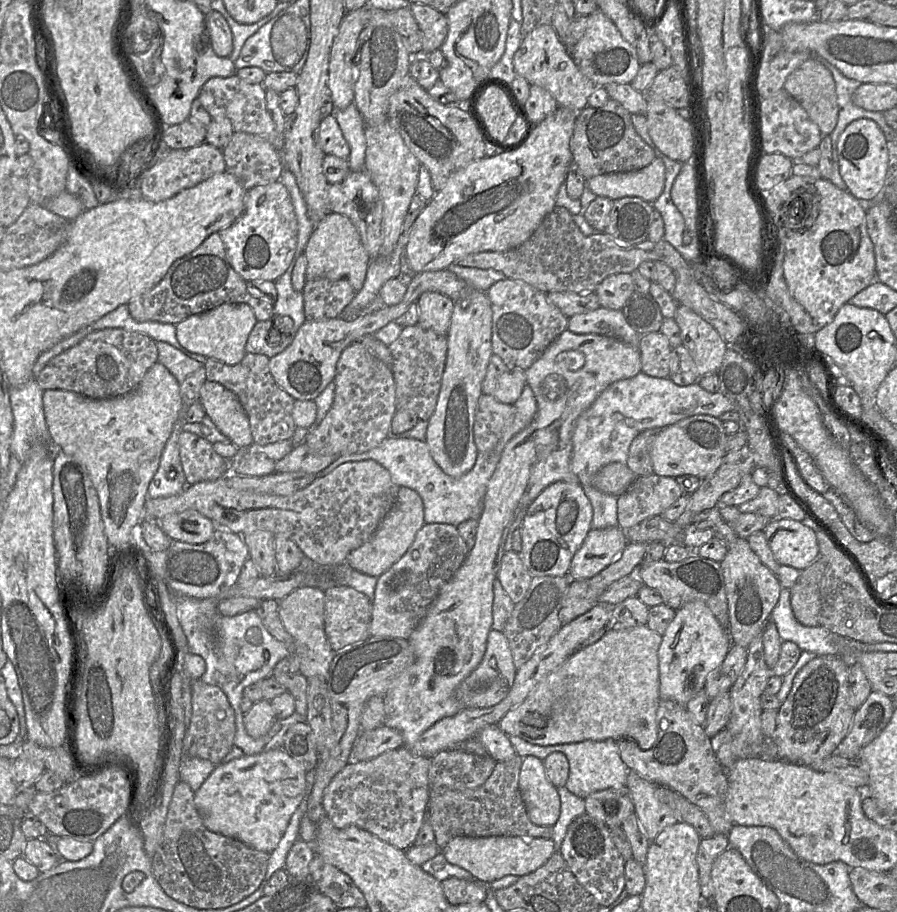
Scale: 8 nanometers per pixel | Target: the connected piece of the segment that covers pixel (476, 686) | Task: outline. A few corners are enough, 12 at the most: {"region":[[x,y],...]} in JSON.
{"region":[[491,629],[478,667],[456,688],[464,708],[505,699],[517,668],[503,632]]}

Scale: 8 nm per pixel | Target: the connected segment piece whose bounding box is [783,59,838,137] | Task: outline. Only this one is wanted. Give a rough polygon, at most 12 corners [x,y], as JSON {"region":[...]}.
{"region":[[808,59],[783,89],[823,136],[837,124],[834,79]]}

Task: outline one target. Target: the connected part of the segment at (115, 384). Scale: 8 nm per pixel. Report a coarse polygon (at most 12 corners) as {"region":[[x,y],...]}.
{"region":[[90,333],[38,375],[43,391],[92,399],[135,390],[157,361],[151,337]]}

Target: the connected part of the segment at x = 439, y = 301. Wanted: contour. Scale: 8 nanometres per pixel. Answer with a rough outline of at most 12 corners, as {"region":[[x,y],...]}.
{"region":[[427,291],[418,300],[418,324],[440,335],[455,302]]}

